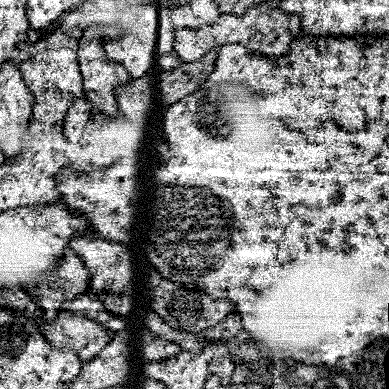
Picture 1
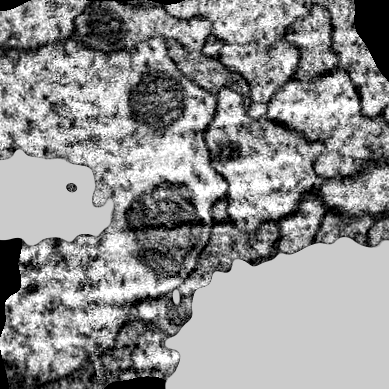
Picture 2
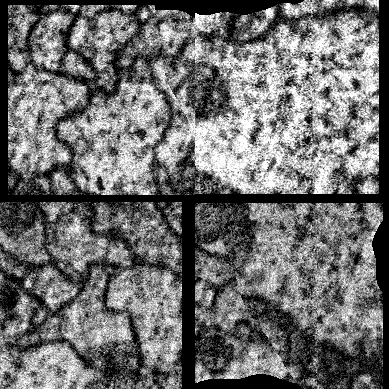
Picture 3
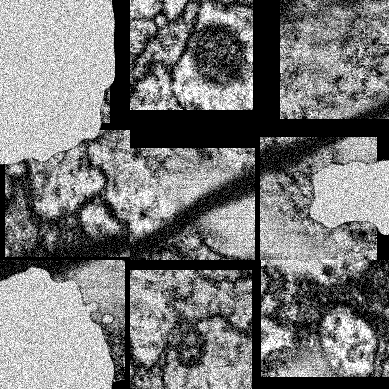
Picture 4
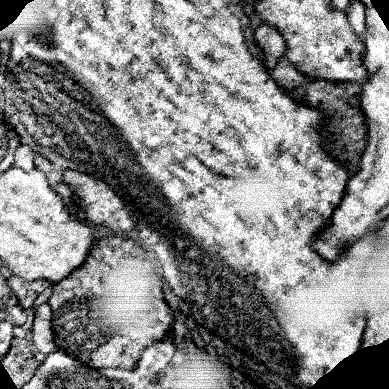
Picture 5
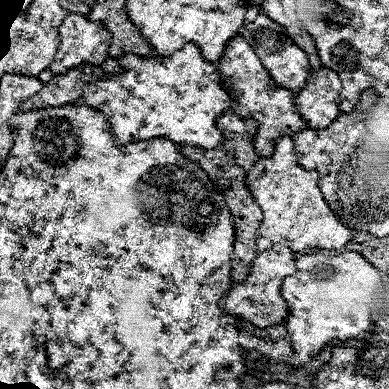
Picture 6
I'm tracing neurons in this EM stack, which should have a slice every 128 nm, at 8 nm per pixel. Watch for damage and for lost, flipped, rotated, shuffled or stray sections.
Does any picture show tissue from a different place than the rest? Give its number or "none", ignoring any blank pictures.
5

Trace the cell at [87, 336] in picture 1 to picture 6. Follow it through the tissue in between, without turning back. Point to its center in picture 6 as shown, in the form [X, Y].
[318, 103]

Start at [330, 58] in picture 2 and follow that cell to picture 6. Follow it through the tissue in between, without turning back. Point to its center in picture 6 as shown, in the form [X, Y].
[126, 37]

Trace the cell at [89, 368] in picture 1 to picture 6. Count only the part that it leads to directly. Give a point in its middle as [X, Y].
[356, 172]

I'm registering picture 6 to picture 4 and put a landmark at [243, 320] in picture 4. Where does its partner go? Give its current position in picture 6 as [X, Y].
[288, 316]

